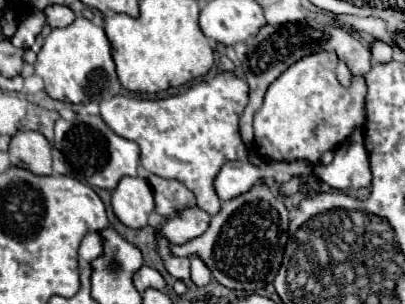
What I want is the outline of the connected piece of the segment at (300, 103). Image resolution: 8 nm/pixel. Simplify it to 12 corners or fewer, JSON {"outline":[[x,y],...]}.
{"outline":[[337,56],[291,64],[255,114],[267,160],[317,164],[365,122]]}

